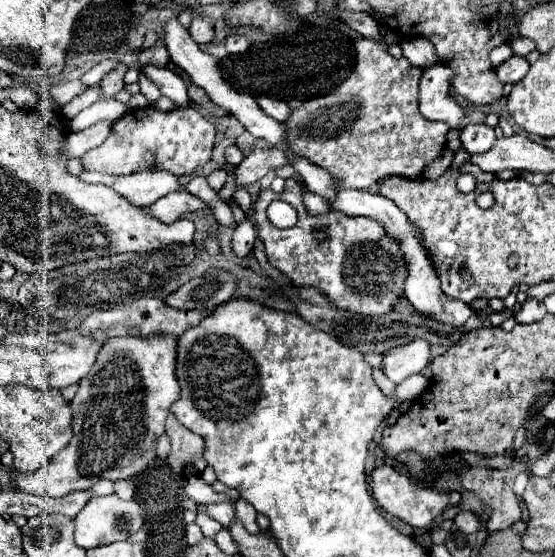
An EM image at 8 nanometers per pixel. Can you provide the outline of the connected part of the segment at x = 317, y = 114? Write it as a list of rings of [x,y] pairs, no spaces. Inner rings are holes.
[[[357,40],[355,48],[355,74],[351,74],[343,84],[339,84],[337,90],[333,90],[331,94],[311,98],[303,102],[303,106],[293,110],[293,116],[289,118],[289,122],[285,122],[289,146],[293,146],[297,154],[305,154],[305,158],[309,158],[313,164],[323,166],[333,176],[341,178],[345,188],[367,190],[369,186],[389,176],[417,178],[421,176],[423,166],[443,150],[449,126],[445,122],[431,122],[419,112],[421,68],[411,66],[405,58],[393,58],[385,52],[383,44],[375,40]]]

